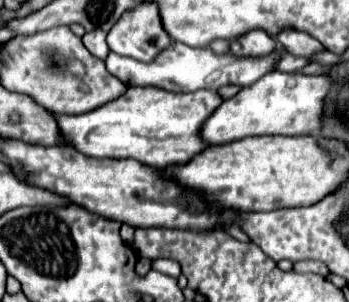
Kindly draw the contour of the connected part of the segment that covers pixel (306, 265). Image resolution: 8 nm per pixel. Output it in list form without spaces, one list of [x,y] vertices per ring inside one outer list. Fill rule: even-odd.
[[[301,260],[301,262],[295,262],[293,270],[297,270],[297,272],[315,272],[315,274],[321,274],[321,276],[329,274],[329,268],[325,264],[321,264],[319,260]]]

